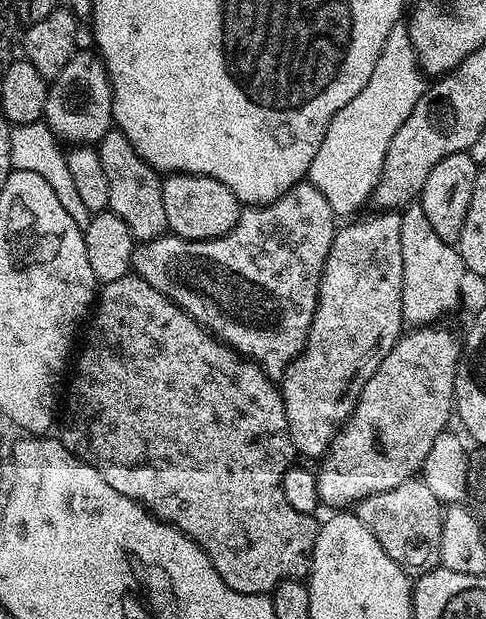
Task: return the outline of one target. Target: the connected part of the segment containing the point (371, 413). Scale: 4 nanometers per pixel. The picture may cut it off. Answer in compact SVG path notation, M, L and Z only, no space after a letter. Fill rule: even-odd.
M445 327L410 328L408 332L398 339L395 347L391 347L391 351L387 351L387 359L383 359L383 363L379 363L375 375L371 375L371 379L367 379L367 383L357 400L357 406L353 409L353 414L338 429L336 435L333 436L333 441L330 443L328 451L324 457L320 458L319 465L321 465L321 469L318 468L316 474L319 499L322 506L337 505L333 507L353 507L367 495L375 495L379 491L391 491L395 487L399 487L399 483L416 478L420 474L421 466L425 464L425 460L427 459L427 451L431 451L431 446L435 444L435 439L439 439L439 435L446 432L448 425L445 424L448 423L449 417L451 421L451 414L455 409L453 384L457 378L457 367L461 363L463 345L459 337L456 337L451 330L441 328Z

